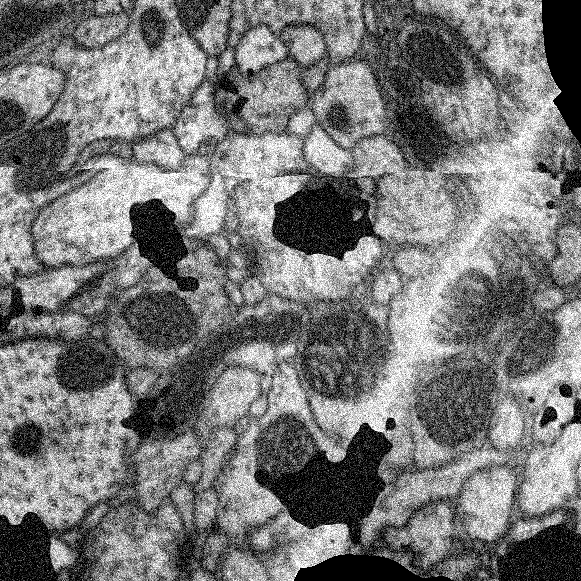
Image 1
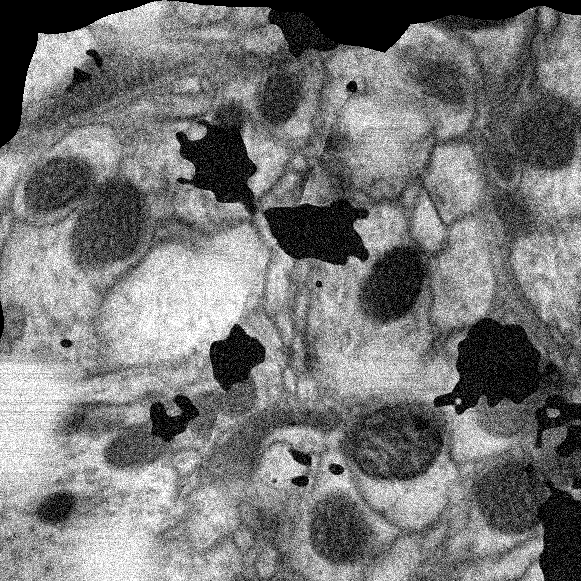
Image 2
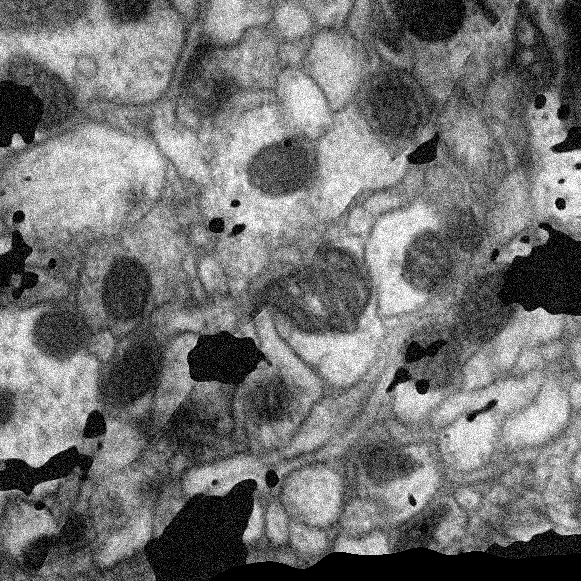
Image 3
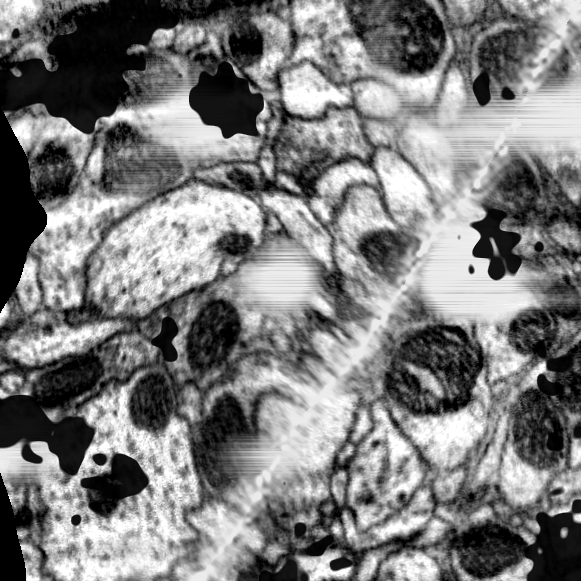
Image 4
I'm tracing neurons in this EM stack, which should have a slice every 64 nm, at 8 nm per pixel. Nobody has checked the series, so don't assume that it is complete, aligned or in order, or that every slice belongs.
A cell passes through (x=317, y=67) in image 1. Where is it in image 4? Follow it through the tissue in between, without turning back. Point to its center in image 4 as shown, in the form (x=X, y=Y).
(x=377, y=134)

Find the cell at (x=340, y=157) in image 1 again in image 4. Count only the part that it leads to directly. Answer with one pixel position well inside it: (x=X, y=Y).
(x=408, y=201)

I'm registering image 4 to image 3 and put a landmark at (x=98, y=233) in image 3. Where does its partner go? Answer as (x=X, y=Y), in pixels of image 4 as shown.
(x=193, y=277)

